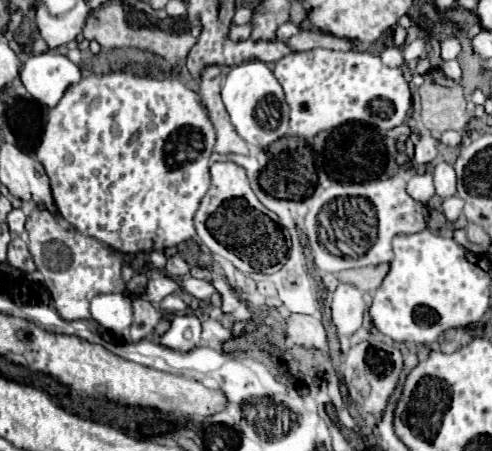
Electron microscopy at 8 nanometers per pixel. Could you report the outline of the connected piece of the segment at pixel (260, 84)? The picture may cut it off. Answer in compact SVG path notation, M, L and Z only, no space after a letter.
M250 60L240 66L232 66L224 76L222 100L230 114L236 132L252 146L266 148L268 144L284 138L288 134L288 104L284 100L282 86L274 78L268 64L260 60Z

